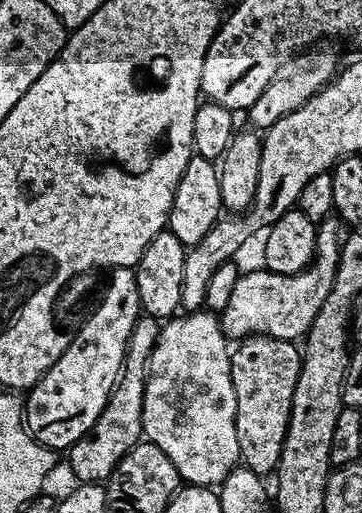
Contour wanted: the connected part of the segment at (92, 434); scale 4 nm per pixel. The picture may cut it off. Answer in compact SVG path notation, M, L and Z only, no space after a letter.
M148 317L138 319L135 329L131 333L131 341L127 345L125 354L125 367L121 377L113 388L111 397L99 413L99 421L79 441L68 448L69 467L77 478L78 484L100 483L104 484L112 475L119 461L136 444L143 439L143 405L145 404L145 381L149 370L149 358L161 335L158 320Z

